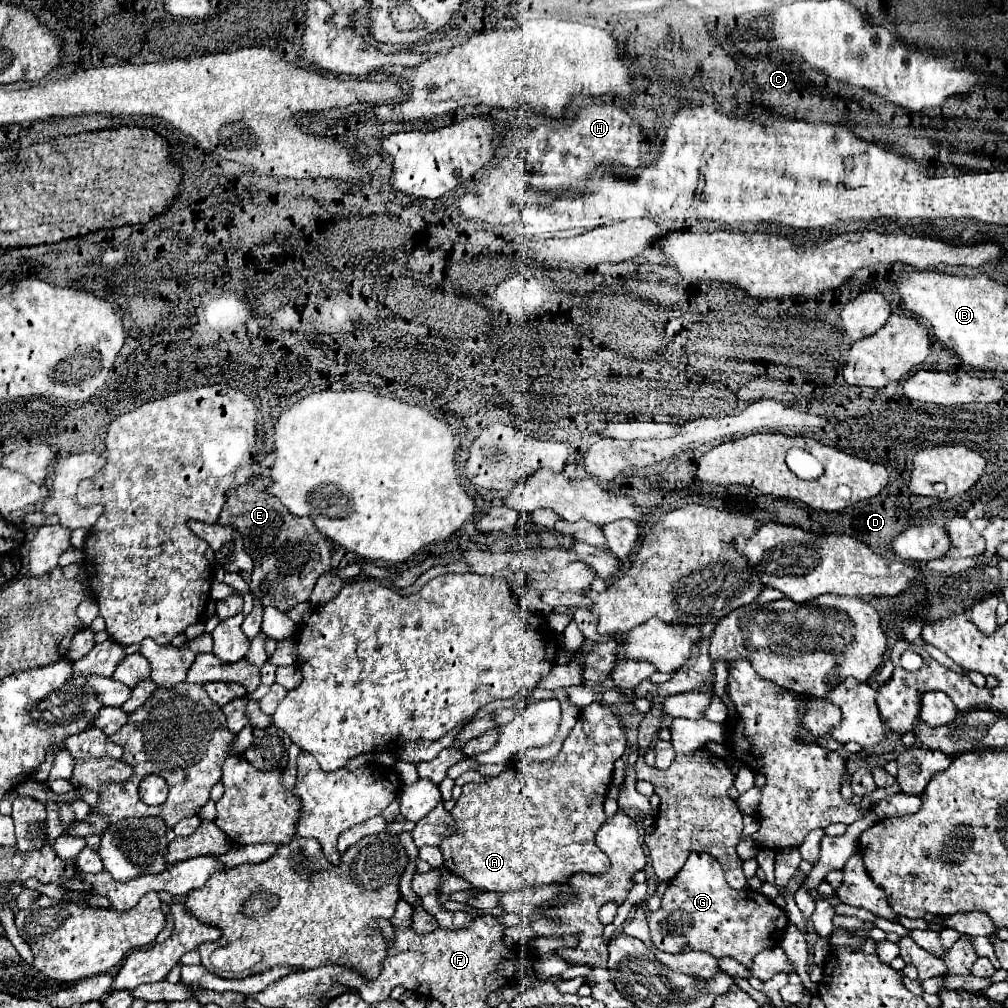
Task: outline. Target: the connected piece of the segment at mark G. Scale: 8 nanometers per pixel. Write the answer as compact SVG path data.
M692 853L682 871L670 881L662 897L662 907L646 913L650 939L656 949L666 953L704 951L716 959L732 957L744 967L750 967L756 953L780 945L786 921L786 913L762 893L750 887L742 891L732 889L724 879L722 867L708 853Z

